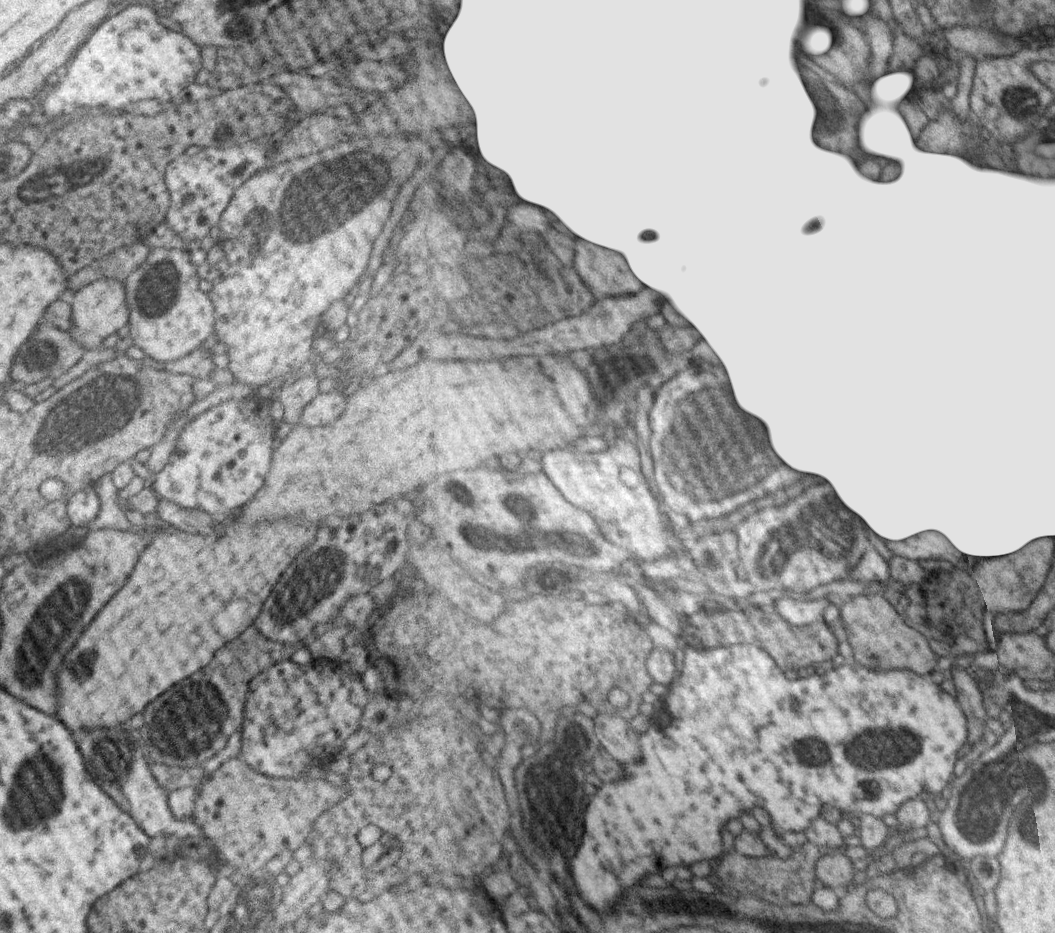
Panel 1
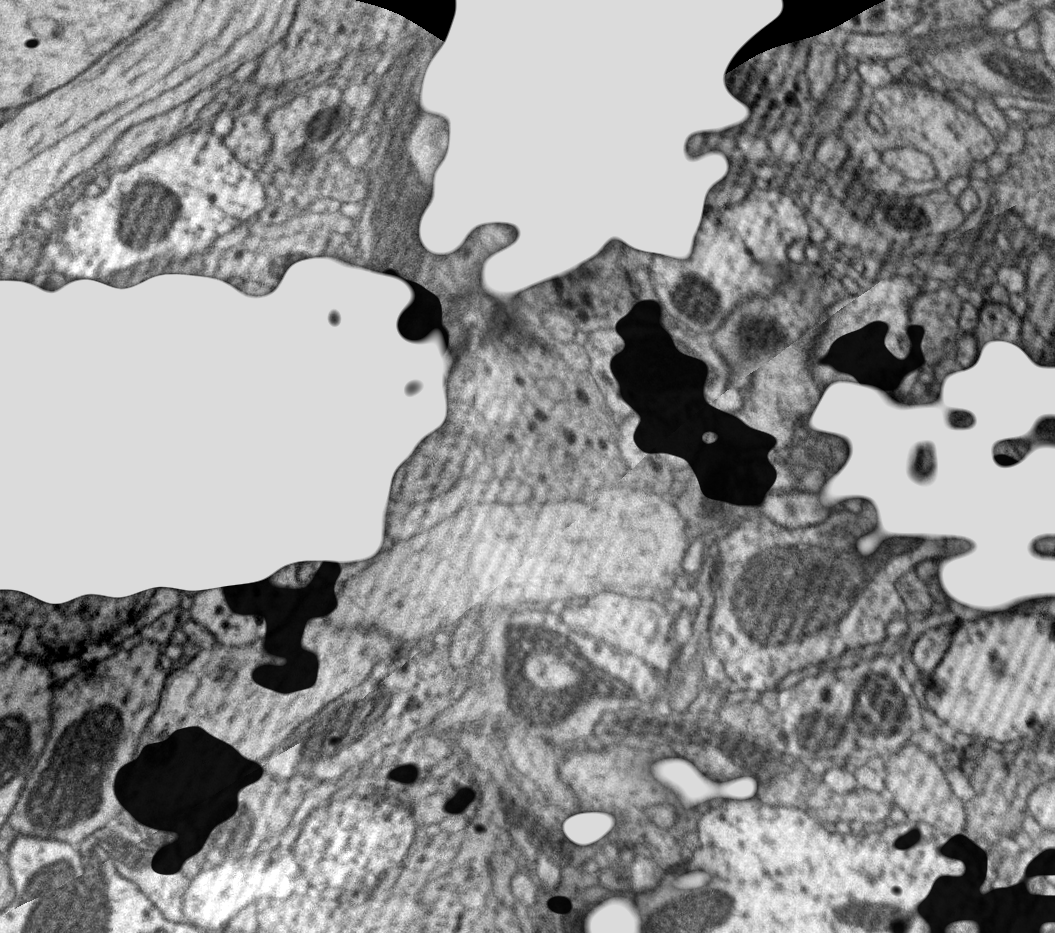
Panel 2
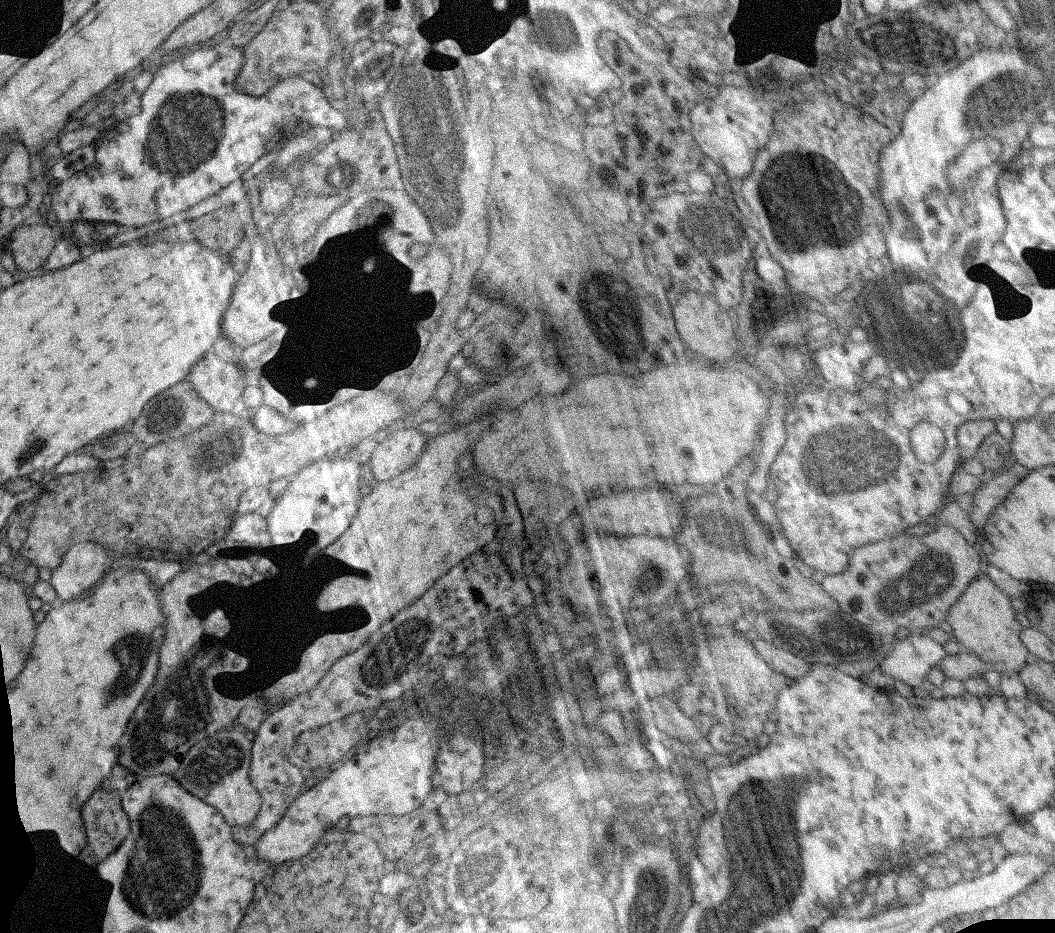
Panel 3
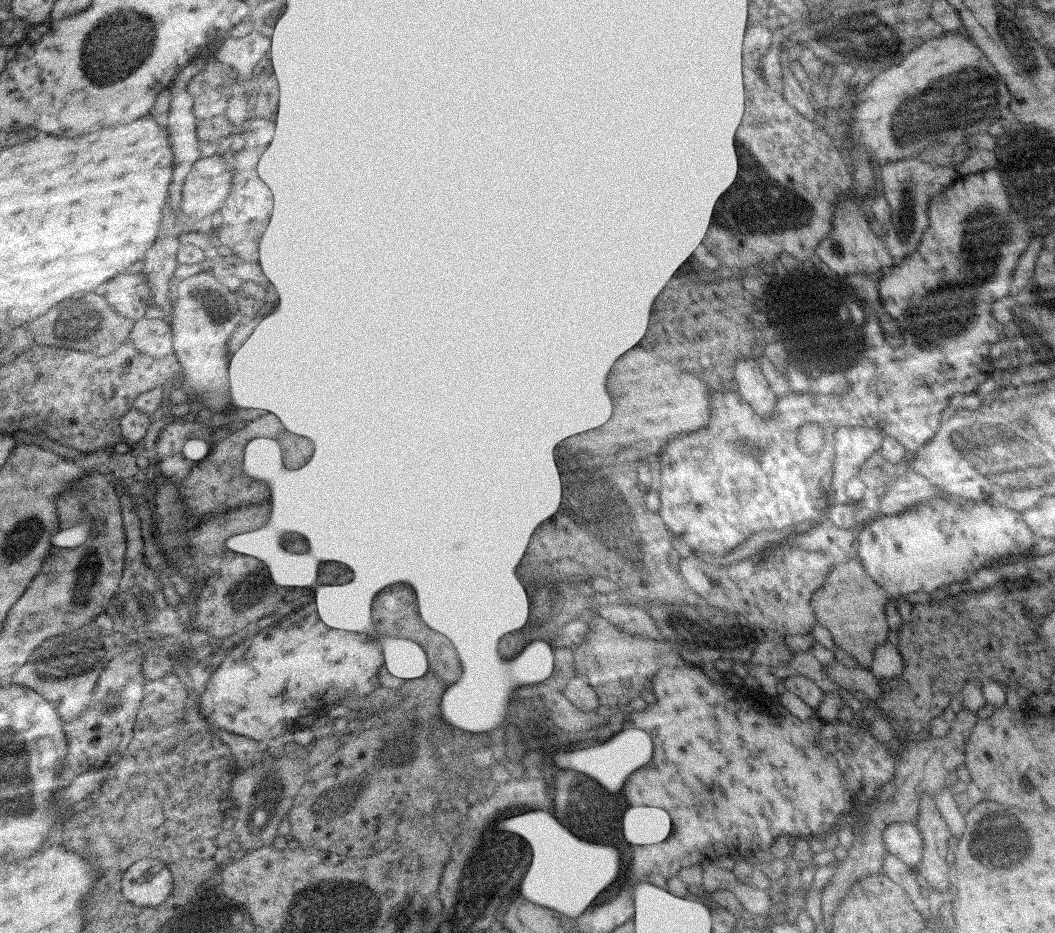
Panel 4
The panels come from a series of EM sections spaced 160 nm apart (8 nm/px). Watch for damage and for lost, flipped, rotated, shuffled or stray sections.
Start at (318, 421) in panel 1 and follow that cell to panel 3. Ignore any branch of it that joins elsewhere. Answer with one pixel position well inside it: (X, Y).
(398, 452)

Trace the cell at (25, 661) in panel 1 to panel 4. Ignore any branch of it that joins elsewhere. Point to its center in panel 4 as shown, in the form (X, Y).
(86, 566)

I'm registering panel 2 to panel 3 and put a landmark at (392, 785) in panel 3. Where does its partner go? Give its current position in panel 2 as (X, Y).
(304, 868)

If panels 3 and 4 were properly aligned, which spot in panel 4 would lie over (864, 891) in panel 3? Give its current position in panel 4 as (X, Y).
(702, 878)

